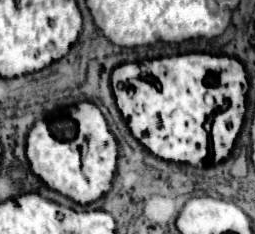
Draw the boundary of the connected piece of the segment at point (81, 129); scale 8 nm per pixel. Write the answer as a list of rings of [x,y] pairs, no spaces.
[[[81,102],[67,114],[35,122],[27,136],[27,158],[33,174],[77,204],[91,204],[111,190],[117,156],[117,140],[101,110],[91,102]]]

